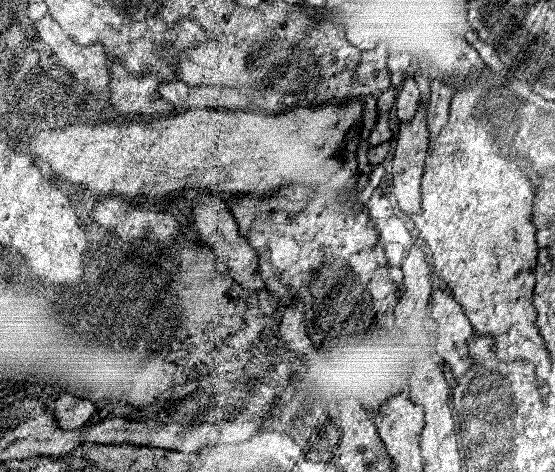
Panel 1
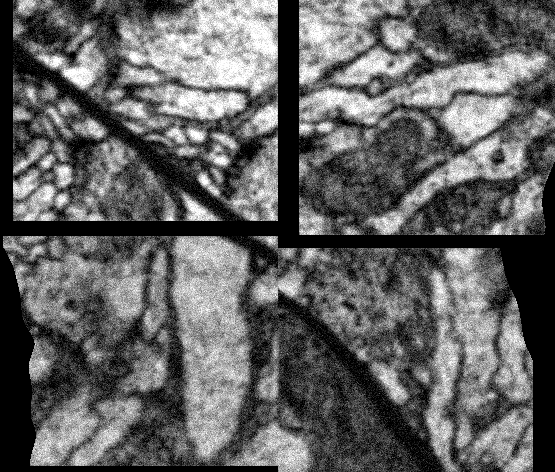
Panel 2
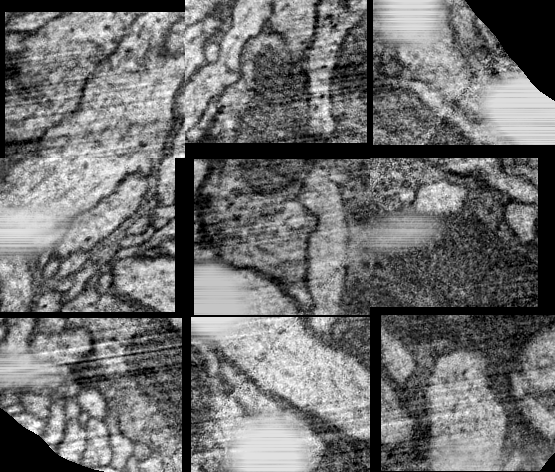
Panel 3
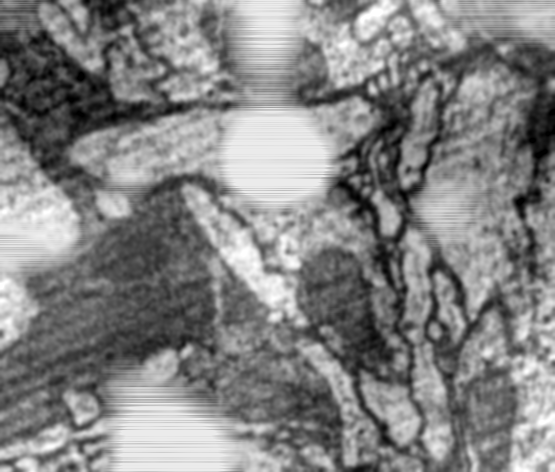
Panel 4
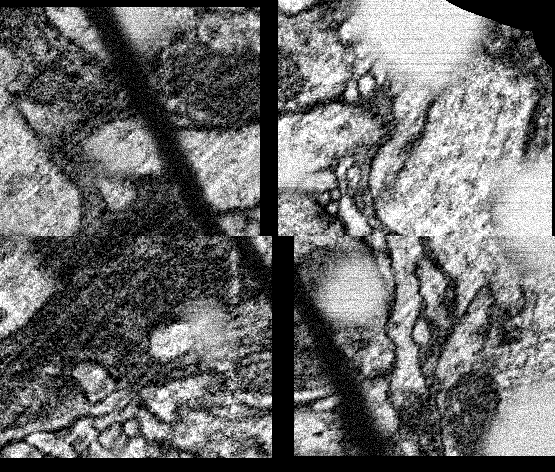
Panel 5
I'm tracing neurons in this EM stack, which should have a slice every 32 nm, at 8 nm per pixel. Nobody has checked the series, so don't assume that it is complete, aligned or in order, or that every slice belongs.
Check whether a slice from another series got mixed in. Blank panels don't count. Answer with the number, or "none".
none

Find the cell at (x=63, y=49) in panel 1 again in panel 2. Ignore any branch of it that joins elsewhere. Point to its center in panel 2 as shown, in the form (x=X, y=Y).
(x=119, y=414)

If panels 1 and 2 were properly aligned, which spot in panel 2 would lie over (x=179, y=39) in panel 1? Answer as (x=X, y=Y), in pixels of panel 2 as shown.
(x=101, y=318)

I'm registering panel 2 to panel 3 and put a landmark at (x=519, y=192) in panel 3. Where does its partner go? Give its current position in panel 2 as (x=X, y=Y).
(x=436, y=438)

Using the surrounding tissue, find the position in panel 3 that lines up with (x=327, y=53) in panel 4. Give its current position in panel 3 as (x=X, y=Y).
(x=121, y=350)

